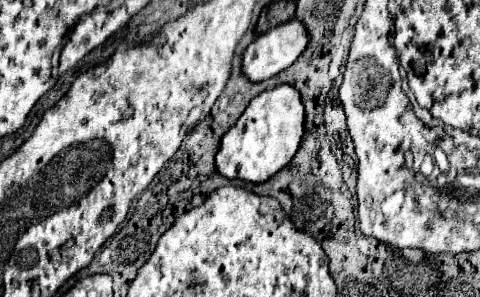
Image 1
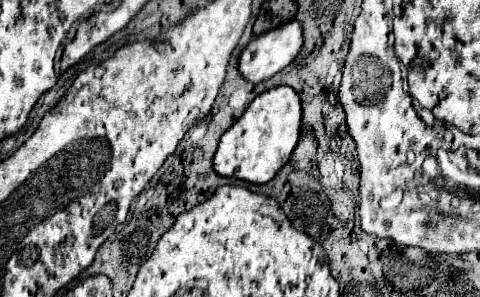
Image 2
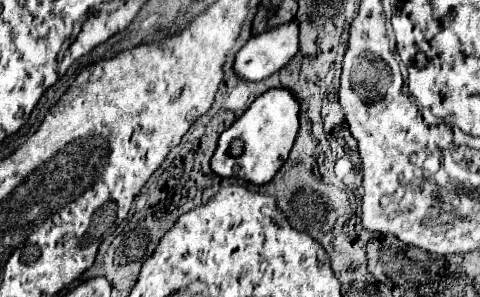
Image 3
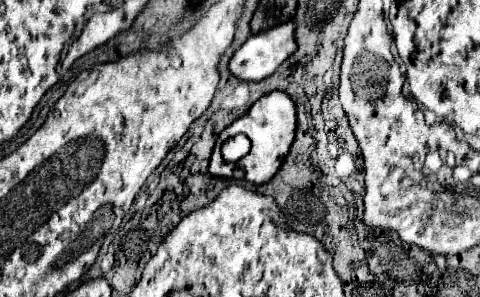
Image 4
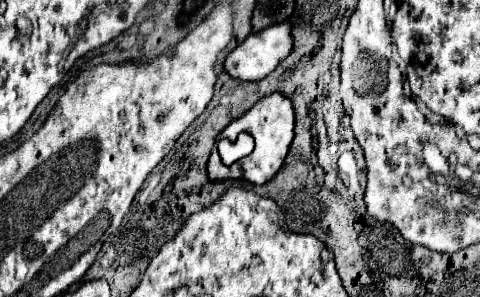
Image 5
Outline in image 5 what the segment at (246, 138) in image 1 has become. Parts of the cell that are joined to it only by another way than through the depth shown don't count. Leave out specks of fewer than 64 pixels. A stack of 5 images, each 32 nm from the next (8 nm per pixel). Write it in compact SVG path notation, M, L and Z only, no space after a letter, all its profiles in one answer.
M272 92L268 96L264 96L262 100L258 100L244 116L236 118L232 124L228 124L220 138L228 138L228 140L236 140L236 136L240 132L248 132L252 138L254 138L254 150L252 154L240 158L238 162L234 162L232 166L226 166L222 160L220 160L220 154L218 154L218 148L212 150L212 156L208 160L208 176L210 180L248 180L252 184L264 184L268 180L274 178L274 174L280 170L286 154L288 154L288 148L292 144L292 138L294 138L294 106L290 102L288 96L280 94L280 92Z

